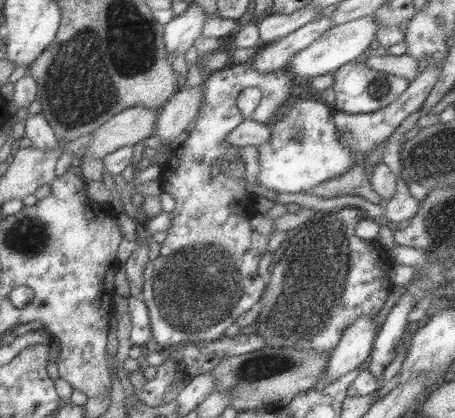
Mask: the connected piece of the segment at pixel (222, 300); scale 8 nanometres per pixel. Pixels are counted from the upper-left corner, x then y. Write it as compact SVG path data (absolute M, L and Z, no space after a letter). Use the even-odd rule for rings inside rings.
M239 63L238 65L232 64L222 70L212 71L210 76L208 76L208 78L206 78L206 80L202 83L204 96L202 96L202 105L200 105L200 108L198 109L198 114L192 130L190 130L186 139L178 147L172 150L172 153L168 156L166 164L161 164L159 166L161 171L159 172L158 179L160 181L160 187L162 187L162 192L165 191L174 199L175 206L174 210L169 213L169 216L171 217L170 227L166 230L166 237L160 244L159 255L153 260L152 276L143 282L142 300L144 304L146 304L146 308L148 310L152 339L154 339L157 344L163 348L181 346L186 343L195 343L196 341L211 341L224 336L224 330L226 330L226 328L228 328L228 326L232 323L236 322L236 318L238 318L238 316L244 314L246 310L250 310L254 304L257 304L258 299L262 296L262 291L264 290L264 287L266 287L266 281L264 282L264 280L258 276L257 266L260 256L268 250L269 235L258 234L258 232L254 232L254 230L252 230L252 226L250 226L250 216L254 216L256 212L252 201L252 199L254 199L252 198L253 194L250 194L250 192L245 189L246 182L242 179L234 178L226 173L228 172L227 166L229 163L237 161L237 159L240 158L237 152L238 146L226 144L226 135L228 135L232 129L236 128L236 125L243 121L240 111L236 108L236 96L238 96L238 93L243 88L255 86L261 92L259 103L249 118L254 120L254 122L268 125L276 121L276 117L278 117L282 111L286 111L285 107L289 104L289 101L294 98L294 95L290 90L290 88L292 88L289 83L291 80L290 78L291 77L286 74L285 70L259 74L258 72L255 72L248 63ZM214 164L218 165L220 168L220 176L217 177L216 180L210 177L211 165Z

